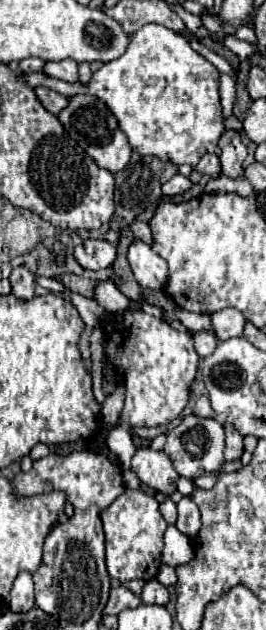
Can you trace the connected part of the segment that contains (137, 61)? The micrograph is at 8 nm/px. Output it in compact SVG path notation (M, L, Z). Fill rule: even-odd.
M149 23L131 35L131 43L115 61L105 63L93 73L89 85L65 83L49 75L31 73L25 75L31 87L45 85L67 97L77 93L91 93L99 97L119 121L119 127L127 135L131 147L141 155L157 155L163 161L175 165L197 165L203 153L217 153L217 141L223 127L223 113L219 103L219 71L191 49L191 45L179 33Z

